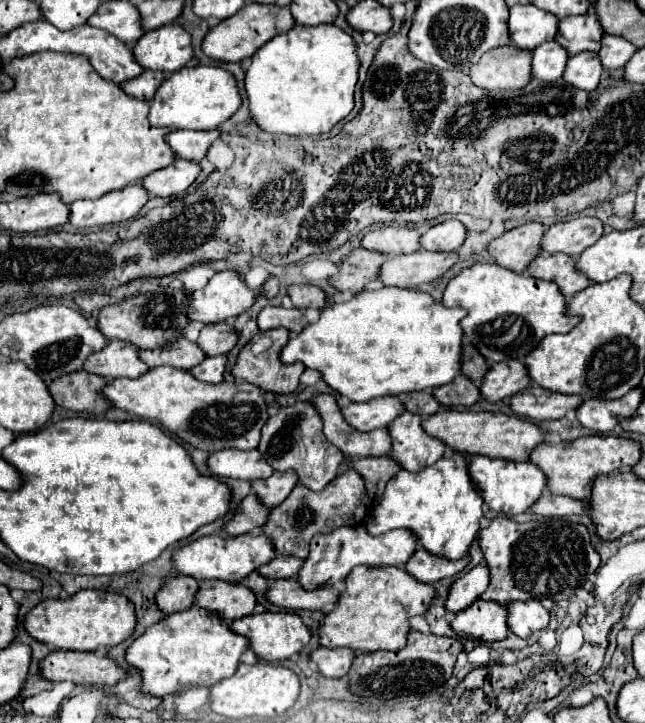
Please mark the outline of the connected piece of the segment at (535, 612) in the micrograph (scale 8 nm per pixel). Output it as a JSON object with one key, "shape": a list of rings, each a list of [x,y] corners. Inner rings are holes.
{"shape":[[[512,601],[508,603],[508,627],[518,637],[530,637],[550,623],[550,611],[540,601]]]}

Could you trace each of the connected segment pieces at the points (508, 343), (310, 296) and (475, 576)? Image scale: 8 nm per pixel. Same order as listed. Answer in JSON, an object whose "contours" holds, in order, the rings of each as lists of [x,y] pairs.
{"contours":[[[[476,263],[456,275],[442,297],[446,307],[462,307],[468,315],[460,321],[464,335],[490,363],[524,357],[550,333],[568,333],[580,323],[566,309],[568,301],[554,281],[518,275],[496,263]]],[[[290,285],[288,297],[298,309],[308,309],[308,307],[324,309],[326,307],[326,293],[316,285]]],[[[476,565],[474,569],[470,569],[468,573],[464,573],[462,577],[458,577],[452,583],[446,609],[452,611],[452,613],[464,611],[476,599],[480,599],[484,589],[488,589],[488,581],[490,581],[488,565]]]]}

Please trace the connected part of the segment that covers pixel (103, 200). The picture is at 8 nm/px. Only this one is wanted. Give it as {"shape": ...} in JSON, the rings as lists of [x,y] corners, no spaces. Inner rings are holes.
{"shape":[[[132,183],[132,185],[126,185],[124,189],[112,191],[94,201],[90,199],[74,201],[70,205],[68,221],[76,229],[122,223],[132,219],[146,201],[148,201],[148,193],[138,183]]]}

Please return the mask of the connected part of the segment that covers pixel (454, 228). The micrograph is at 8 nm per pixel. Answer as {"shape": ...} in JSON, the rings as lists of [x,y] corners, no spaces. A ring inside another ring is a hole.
{"shape":[[[448,219],[430,227],[422,237],[420,245],[426,251],[456,251],[468,237],[468,229],[458,219]]]}

